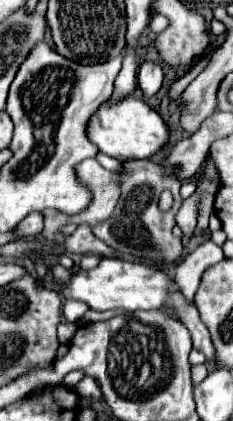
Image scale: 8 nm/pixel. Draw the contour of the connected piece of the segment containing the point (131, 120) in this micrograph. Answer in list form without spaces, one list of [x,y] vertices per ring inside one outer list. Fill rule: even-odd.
[[[134,96],[124,98],[122,102],[112,102],[112,100],[104,102],[102,108],[92,116],[92,120],[88,124],[88,134],[100,152],[104,152],[120,162],[152,158],[170,140],[168,124],[160,118],[160,114],[154,112],[144,100],[134,98]]]

